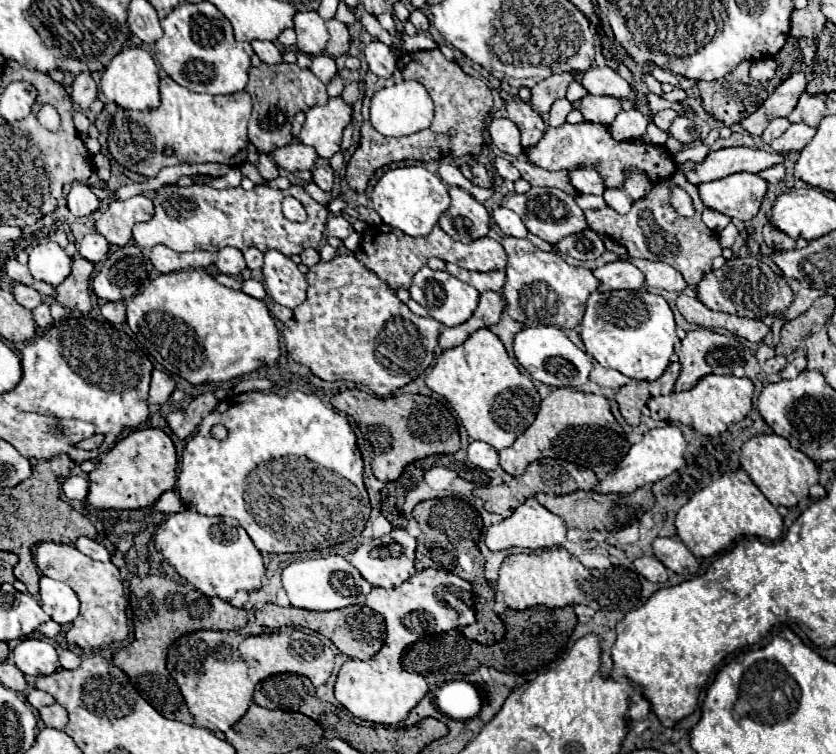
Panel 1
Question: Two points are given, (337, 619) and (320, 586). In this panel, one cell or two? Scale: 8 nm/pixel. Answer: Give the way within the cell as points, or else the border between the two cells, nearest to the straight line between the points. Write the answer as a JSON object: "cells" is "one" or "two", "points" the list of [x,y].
{"cells":"two","points":[[291,605],[295,606],[296,608],[313,610],[316,612],[339,610],[340,608],[346,608],[346,606],[351,605],[365,605]]}

